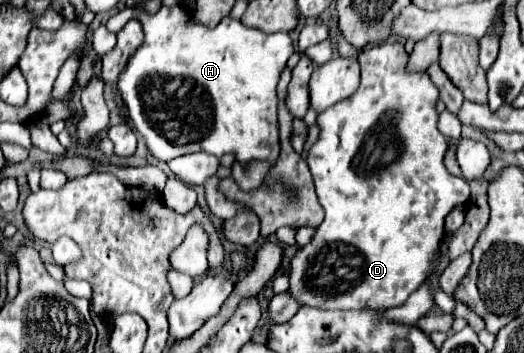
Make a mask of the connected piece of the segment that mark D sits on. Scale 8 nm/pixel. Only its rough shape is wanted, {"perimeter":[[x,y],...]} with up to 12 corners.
{"perimeter":[[404,44],[318,116],[302,306],[394,308],[468,182]]}

